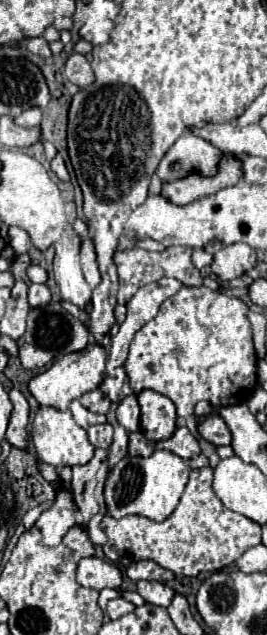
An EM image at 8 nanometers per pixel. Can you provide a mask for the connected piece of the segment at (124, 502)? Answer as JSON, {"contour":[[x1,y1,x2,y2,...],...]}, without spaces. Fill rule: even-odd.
{"contour":[[154,450,154,454,148,458,124,456,108,472,104,488,106,510,112,518,124,518,128,514,136,514,150,518,154,522,162,522,178,506,178,500,188,482,188,474,190,474,188,462,168,450]]}

